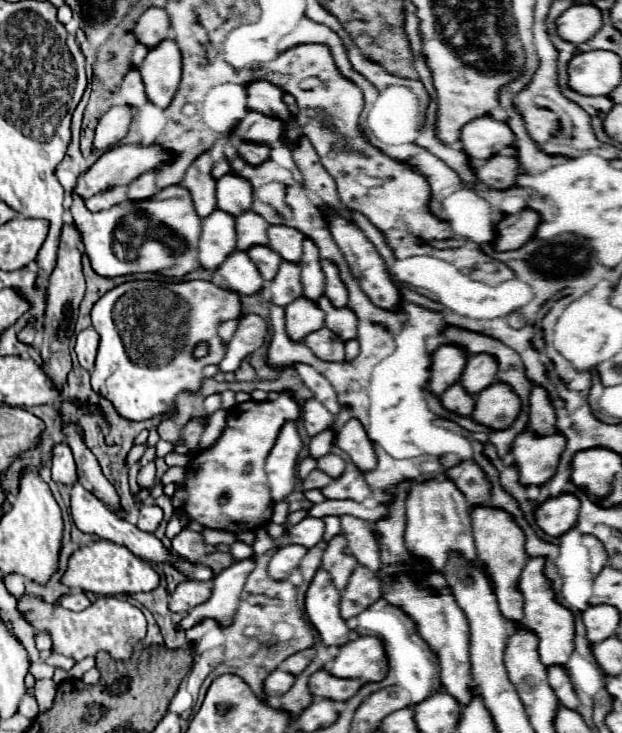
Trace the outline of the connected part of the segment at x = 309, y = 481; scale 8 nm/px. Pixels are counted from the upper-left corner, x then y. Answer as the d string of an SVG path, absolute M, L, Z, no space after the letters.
M313 469L309 477L303 481L303 489L323 489L325 485L331 483L331 477L319 469Z

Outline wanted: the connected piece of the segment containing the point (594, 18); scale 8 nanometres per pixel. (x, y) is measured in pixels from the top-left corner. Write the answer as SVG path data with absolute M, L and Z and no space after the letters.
M589 3L571 5L557 21L557 33L563 41L585 43L601 27L601 11Z

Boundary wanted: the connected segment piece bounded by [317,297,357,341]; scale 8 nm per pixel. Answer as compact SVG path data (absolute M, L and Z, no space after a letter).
M321 297L317 303L325 313L325 327L343 341L357 337L357 317L351 309L335 309L327 297Z

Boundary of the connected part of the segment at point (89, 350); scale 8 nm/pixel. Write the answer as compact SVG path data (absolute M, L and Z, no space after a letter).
M87 327L77 335L75 353L77 353L77 359L79 359L81 367L87 369L87 371L93 369L95 355L97 355L97 345L99 345L99 333L93 327Z

